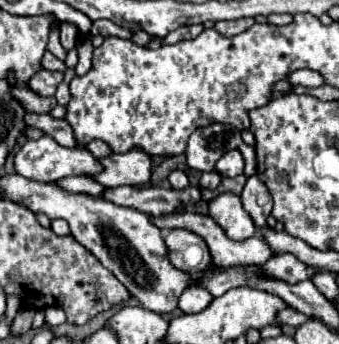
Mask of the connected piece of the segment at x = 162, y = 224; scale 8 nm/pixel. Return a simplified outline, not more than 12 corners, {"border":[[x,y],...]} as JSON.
{"border":[[199,213],[151,217],[159,229],[199,235],[219,267],[263,265],[273,251],[257,235],[229,241]]}

